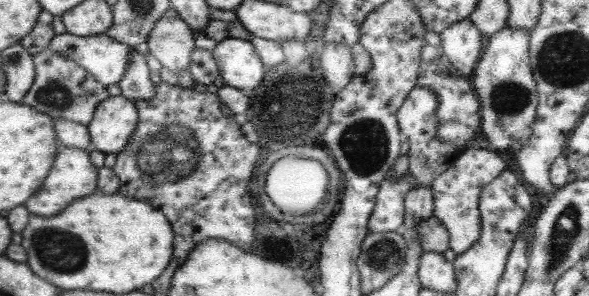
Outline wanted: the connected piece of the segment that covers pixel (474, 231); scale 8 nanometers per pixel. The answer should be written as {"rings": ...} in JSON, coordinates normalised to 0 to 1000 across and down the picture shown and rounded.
{"rings":[[[791,497],[788,520],[776,530],[769,561],[749,581],[732,622],[737,709],[735,726],[744,736],[762,780],[762,838],[776,861],[786,858],[803,831],[803,818],[817,797],[817,713],[813,709],[813,662],[818,635],[830,622],[854,571],[857,541],[844,514],[820,500]]]}

